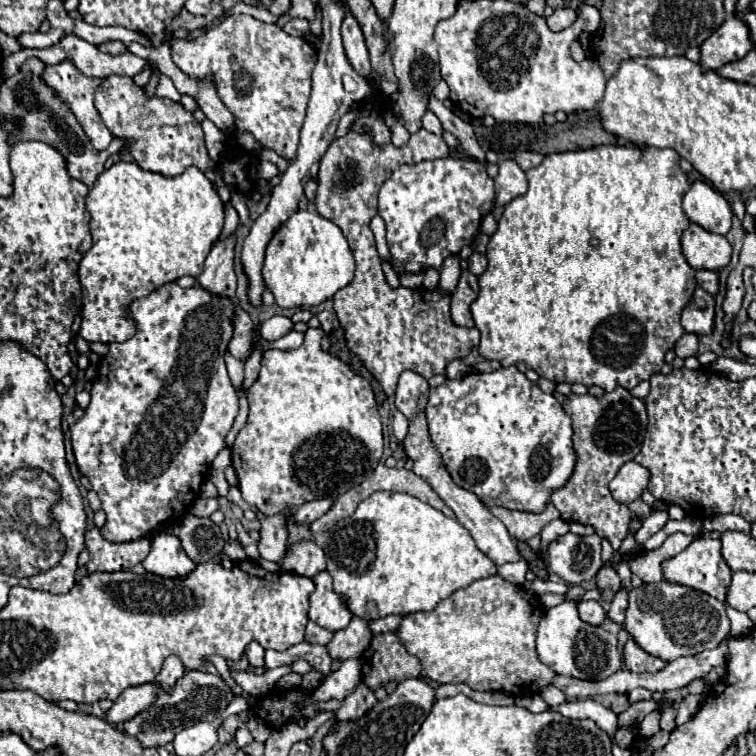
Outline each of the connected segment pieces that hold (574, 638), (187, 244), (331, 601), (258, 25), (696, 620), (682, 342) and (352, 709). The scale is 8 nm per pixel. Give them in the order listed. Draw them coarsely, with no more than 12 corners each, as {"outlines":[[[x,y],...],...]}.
{"outlines":[[[548,608],[538,658],[556,674],[604,680],[622,668],[618,638]],[[196,166],[104,170],[86,198],[80,336],[198,276],[224,204]],[[330,574],[314,578],[310,620],[332,632],[352,620]],[[246,14],[172,40],[240,132],[296,158],[316,50]],[[662,580],[630,590],[624,628],[666,662],[730,636],[726,606]],[[684,334],[676,342],[678,358],[696,356],[698,336]],[[360,684],[342,700],[338,720],[360,718],[376,704],[374,692]]]}

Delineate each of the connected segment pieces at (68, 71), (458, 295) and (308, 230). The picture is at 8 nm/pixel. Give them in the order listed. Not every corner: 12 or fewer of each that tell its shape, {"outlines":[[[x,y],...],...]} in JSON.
{"outlines":[[[70,62],[46,66],[42,78],[70,106],[96,150],[112,142],[100,122],[88,78]],[[462,272],[452,294],[452,320],[474,328],[470,304],[478,298],[478,278]],[[314,208],[272,236],[280,308],[318,306],[354,278],[342,230]]]}

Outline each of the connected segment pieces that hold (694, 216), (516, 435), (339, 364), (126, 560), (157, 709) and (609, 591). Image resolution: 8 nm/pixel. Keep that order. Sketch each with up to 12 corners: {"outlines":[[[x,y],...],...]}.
{"outlines":[[[694,182],[682,208],[690,222],[726,236],[732,208],[706,182]],[[516,366],[432,388],[432,442],[486,506],[540,512],[572,424]],[[320,348],[266,350],[232,446],[264,516],[360,486],[372,386]],[[98,528],[86,532],[86,570],[118,572],[142,562],[150,538],[112,544]],[[186,670],[174,694],[124,722],[142,746],[172,742],[218,718],[234,694],[220,676]],[[604,564],[594,580],[602,600],[622,590],[620,576],[610,564]]]}

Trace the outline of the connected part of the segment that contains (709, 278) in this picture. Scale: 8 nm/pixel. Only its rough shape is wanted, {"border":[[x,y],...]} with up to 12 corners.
{"border":[[698,270],[696,280],[712,296],[718,294],[718,274]]}

